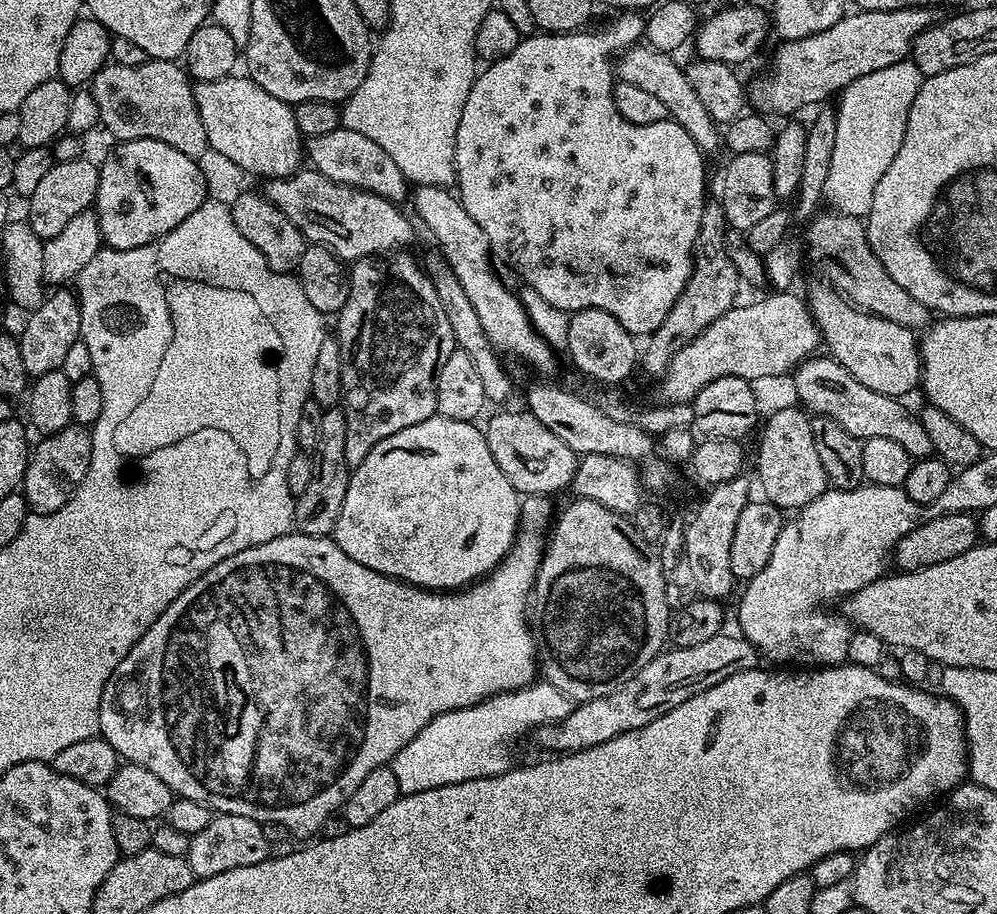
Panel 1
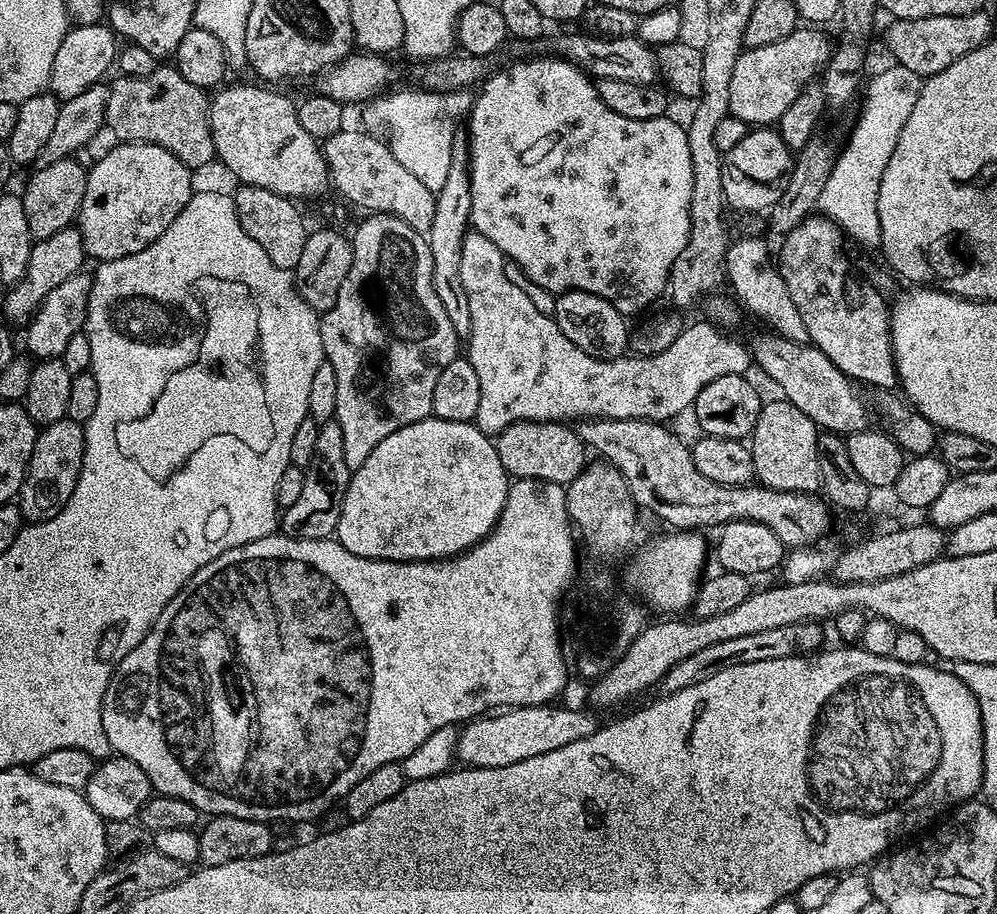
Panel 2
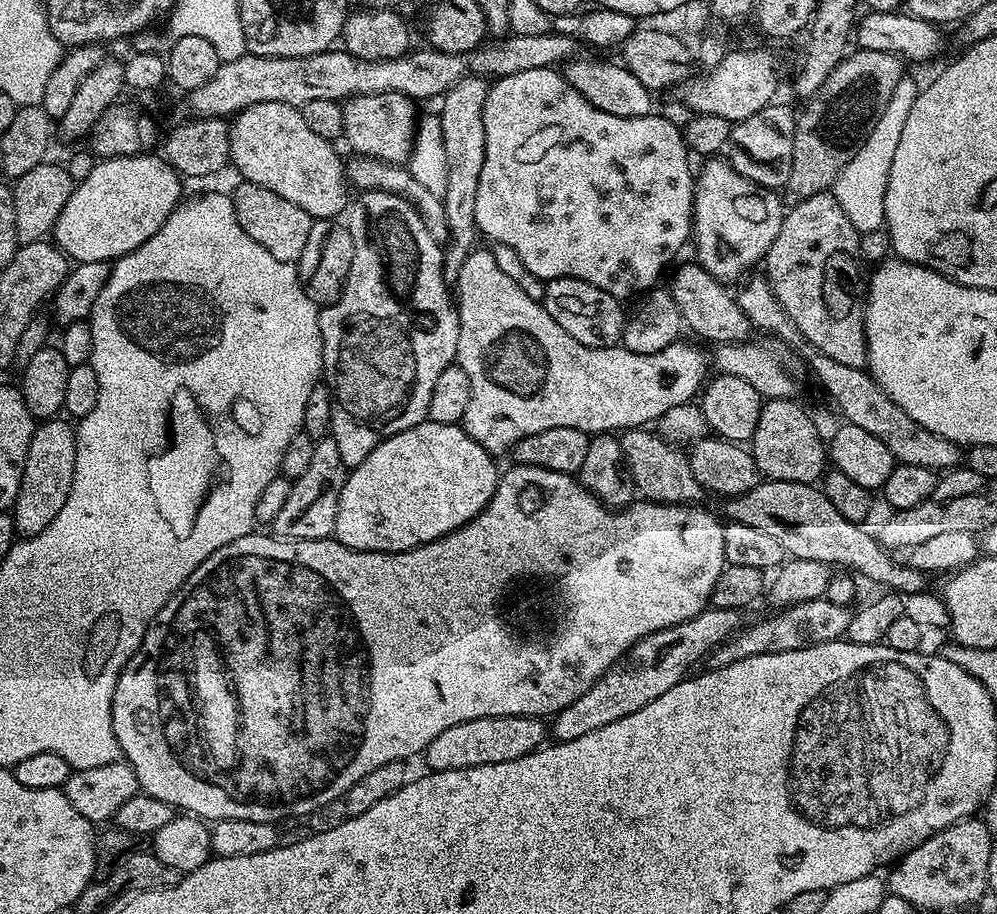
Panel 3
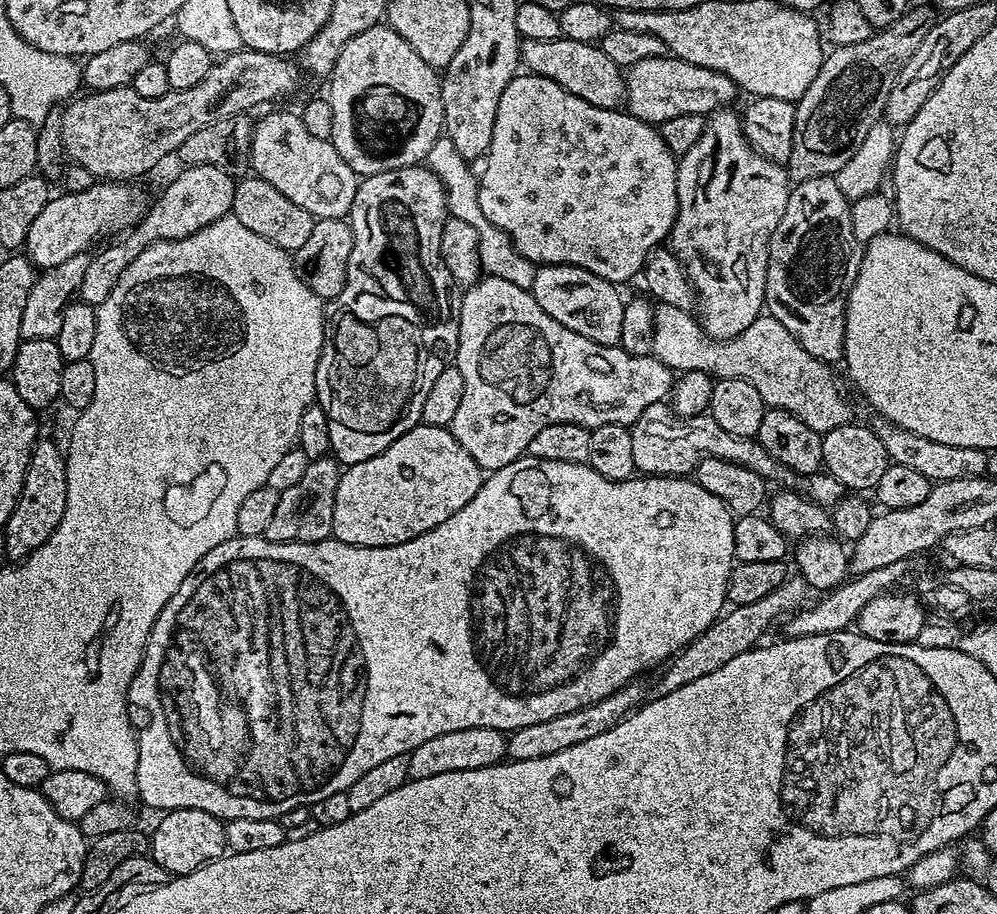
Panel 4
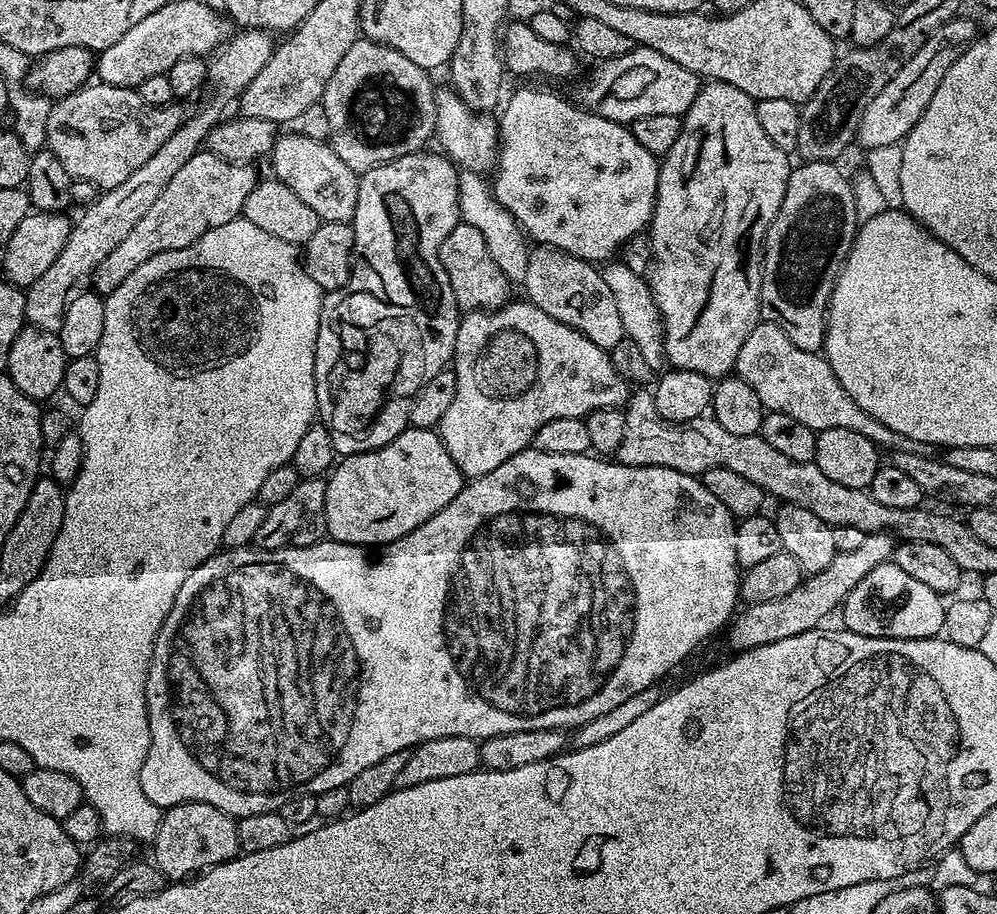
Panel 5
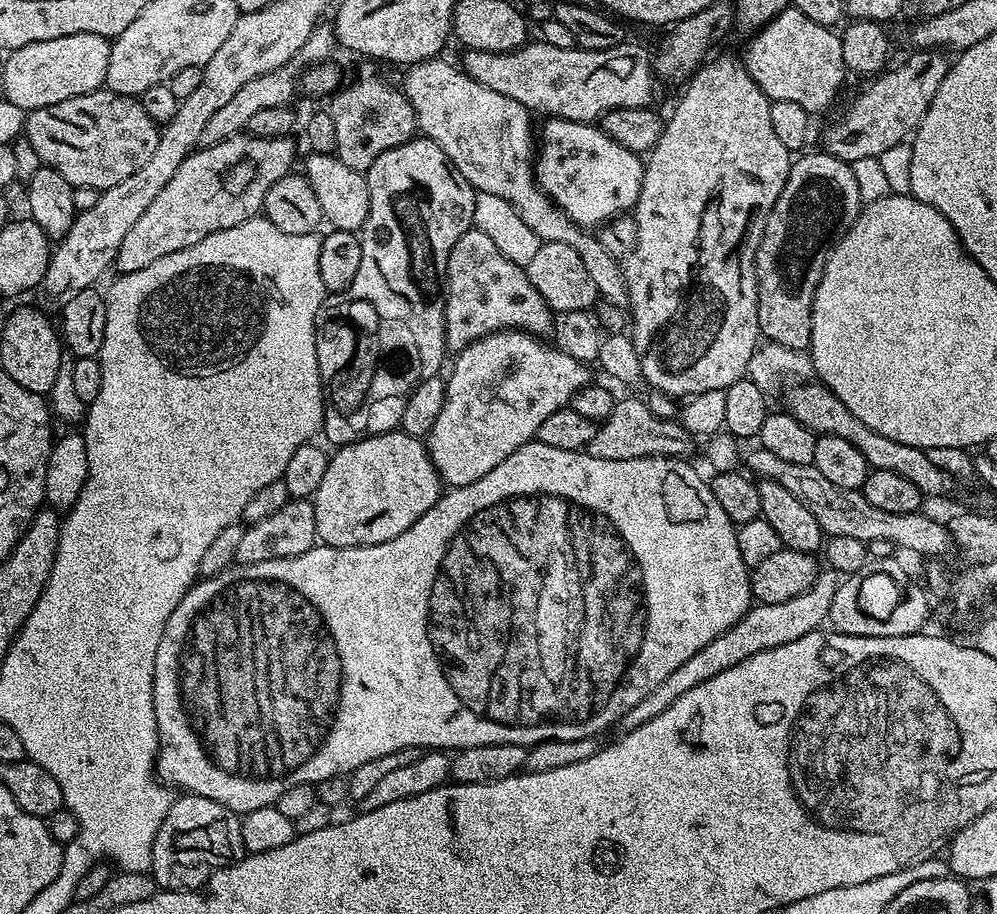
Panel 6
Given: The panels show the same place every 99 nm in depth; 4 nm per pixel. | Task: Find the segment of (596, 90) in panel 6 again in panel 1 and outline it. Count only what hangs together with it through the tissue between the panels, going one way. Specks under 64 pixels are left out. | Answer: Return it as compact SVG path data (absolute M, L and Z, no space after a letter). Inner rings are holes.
M935 7L873 12L852 10L849 16L841 15L834 26L818 34L783 41L772 56L768 73L750 88L751 107L776 117L788 116L811 104L820 106L831 101L828 99L843 92L850 82L874 74L874 70L886 70L886 66L894 66L899 60L909 59L914 38L936 23L936 11Z

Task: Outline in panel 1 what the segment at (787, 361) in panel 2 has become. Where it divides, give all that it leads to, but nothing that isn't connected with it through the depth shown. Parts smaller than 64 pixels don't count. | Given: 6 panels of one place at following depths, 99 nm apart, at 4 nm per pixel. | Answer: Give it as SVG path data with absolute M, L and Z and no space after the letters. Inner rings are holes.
M813 354L791 373L792 388L809 413L834 418L849 434L854 434L860 441L870 438L890 438L898 442L914 458L933 455L934 442L922 430L922 422L915 411L904 405L903 399L878 394L878 390L870 390L846 370L837 360L827 354Z

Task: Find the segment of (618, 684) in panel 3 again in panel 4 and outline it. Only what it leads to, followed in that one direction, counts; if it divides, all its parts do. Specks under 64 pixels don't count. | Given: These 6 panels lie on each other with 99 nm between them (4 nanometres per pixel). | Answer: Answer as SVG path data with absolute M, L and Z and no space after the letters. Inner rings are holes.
M633 682L582 710L574 710L570 714L558 714L558 718L550 718L547 722L534 722L534 726L522 726L508 736L507 759L546 758L550 754L559 754L561 750L567 750L569 746L578 746L578 742L587 742L588 739L610 730L629 712L645 703L645 700L643 686L640 682Z

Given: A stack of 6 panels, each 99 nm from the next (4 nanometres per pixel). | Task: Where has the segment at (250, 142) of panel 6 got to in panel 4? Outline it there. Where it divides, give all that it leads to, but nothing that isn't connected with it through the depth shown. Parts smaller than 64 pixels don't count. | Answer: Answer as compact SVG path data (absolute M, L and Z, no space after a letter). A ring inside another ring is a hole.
M189 164L179 170L181 172L161 190L160 197L151 201L148 211L137 224L133 224L119 238L108 242L113 244L105 243L105 248L97 256L91 257L78 291L79 299L84 303L98 306L106 302L106 298L110 298L110 290L118 286L118 278L126 274L130 262L134 262L134 258L138 258L138 254L142 254L142 250L151 244L157 244L160 240L181 240L231 213L236 189L233 177L205 164Z

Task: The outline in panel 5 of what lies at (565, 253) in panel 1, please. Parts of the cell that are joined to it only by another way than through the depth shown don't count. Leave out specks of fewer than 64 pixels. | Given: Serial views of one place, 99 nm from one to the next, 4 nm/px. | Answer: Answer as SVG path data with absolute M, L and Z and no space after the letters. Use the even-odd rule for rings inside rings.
M520 88L503 105L504 113L498 116L500 129L500 154L496 161L494 177L491 181L492 191L496 194L496 200L520 223L520 229L528 237L529 241L545 248L557 248L566 254L574 254L578 258L589 262L608 262L614 254L632 236L643 233L652 223L652 211L656 205L656 191L658 190L658 174L660 173L660 160L650 150L646 150L642 143L632 133L627 124L619 124L610 118L602 118L598 114L589 112L587 108L580 107L579 103L563 100L556 92L543 92L540 88Z

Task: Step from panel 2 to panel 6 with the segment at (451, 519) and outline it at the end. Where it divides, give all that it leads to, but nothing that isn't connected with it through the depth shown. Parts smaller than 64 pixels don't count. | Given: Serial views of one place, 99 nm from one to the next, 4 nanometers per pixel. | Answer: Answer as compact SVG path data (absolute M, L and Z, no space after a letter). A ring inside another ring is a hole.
M403 430L361 436L339 445L329 455L326 475L322 477L315 496L311 497L314 522L318 522L317 541L329 548L365 548L390 542L390 538L398 538L398 534L410 530L410 526L414 526L414 522L418 522L418 518L422 518L441 495L442 481L421 437L411 436Z

